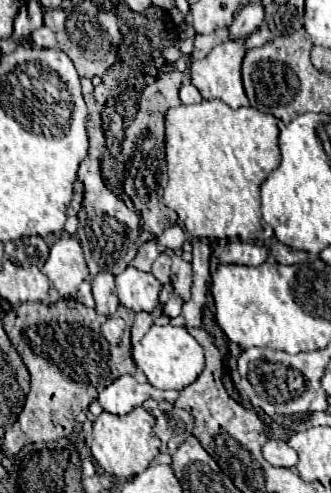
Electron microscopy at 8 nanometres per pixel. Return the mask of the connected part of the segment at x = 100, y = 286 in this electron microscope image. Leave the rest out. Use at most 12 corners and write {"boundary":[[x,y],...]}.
{"boundary":[[112,273],[92,279],[96,311],[116,313],[120,301]]}

